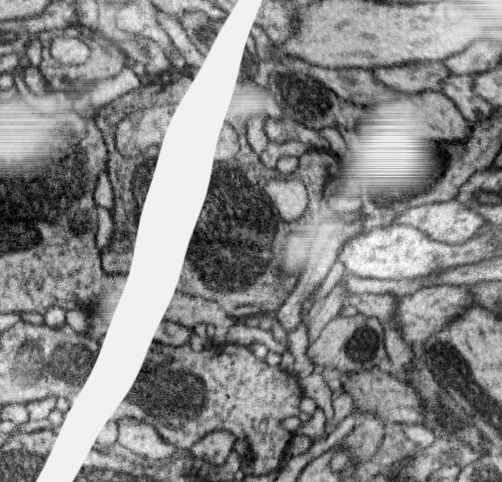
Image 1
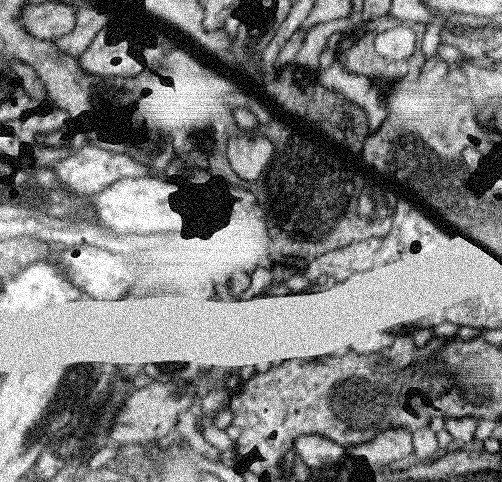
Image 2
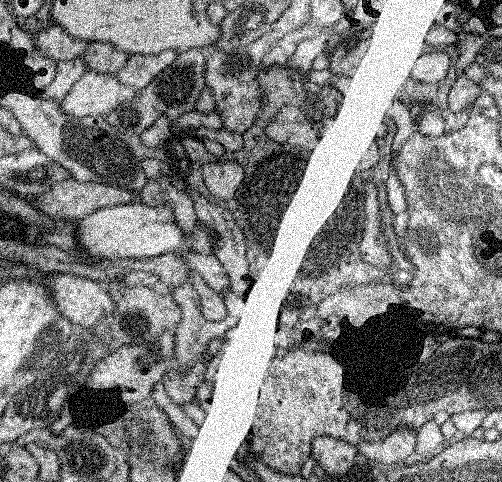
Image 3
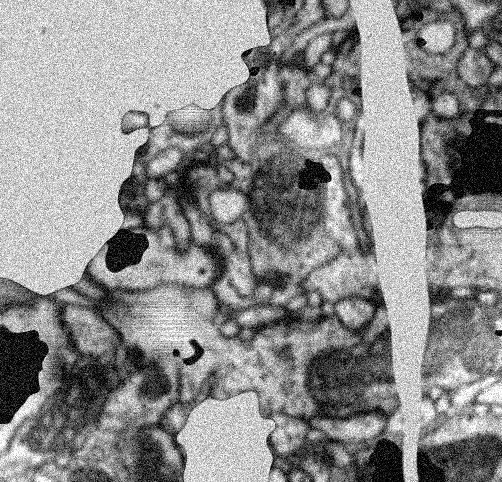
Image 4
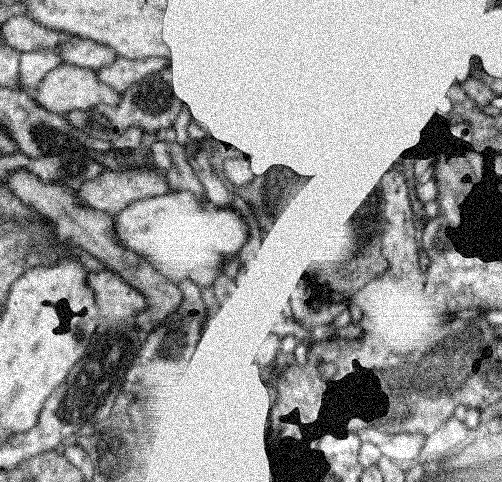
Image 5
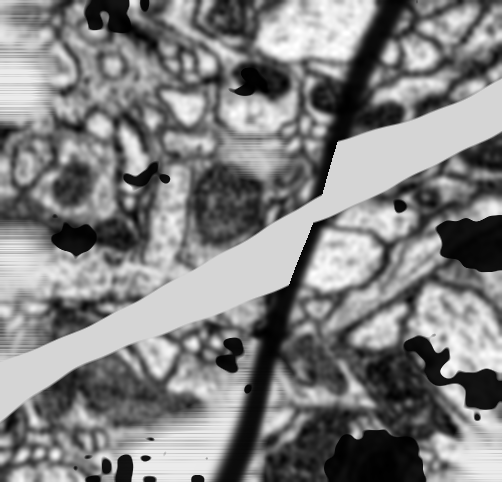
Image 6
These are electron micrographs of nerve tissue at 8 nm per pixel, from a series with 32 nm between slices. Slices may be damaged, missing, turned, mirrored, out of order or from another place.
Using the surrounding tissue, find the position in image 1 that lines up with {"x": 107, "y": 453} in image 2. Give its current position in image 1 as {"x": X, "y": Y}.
{"x": 418, "y": 432}

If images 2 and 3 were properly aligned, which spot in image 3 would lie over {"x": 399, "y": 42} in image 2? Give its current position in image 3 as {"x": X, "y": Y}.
{"x": 432, "y": 67}

